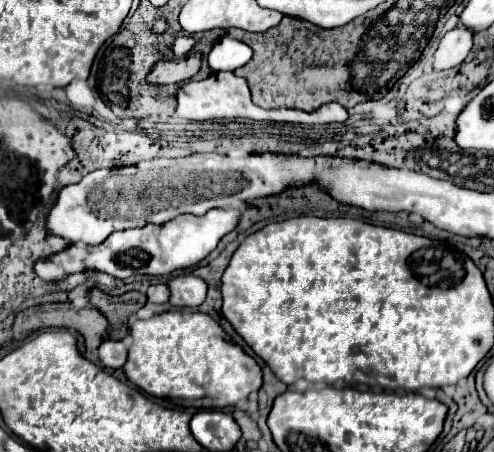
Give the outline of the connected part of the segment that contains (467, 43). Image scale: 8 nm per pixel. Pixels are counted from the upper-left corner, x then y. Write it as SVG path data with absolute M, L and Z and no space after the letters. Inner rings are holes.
M457 25L449 33L445 33L445 37L441 39L441 43L435 51L433 69L435 71L445 71L445 69L457 67L459 63L465 61L471 47L473 47L473 33L467 27Z

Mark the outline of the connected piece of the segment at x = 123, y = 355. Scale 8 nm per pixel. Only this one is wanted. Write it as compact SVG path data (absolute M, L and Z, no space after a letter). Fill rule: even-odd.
M103 341L99 345L99 359L105 367L119 369L127 359L127 347L121 341Z

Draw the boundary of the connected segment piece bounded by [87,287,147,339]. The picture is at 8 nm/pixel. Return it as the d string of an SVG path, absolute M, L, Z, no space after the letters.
M97 287L89 289L87 297L89 297L89 303L107 317L111 325L111 333L107 335L111 339L121 339L127 335L127 319L133 313L137 313L147 301L147 297L139 291L129 291L123 295L107 295Z

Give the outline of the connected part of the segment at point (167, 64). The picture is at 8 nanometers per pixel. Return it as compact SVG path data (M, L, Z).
M187 55L181 61L159 61L149 73L149 83L181 83L197 73L193 67L193 55Z

